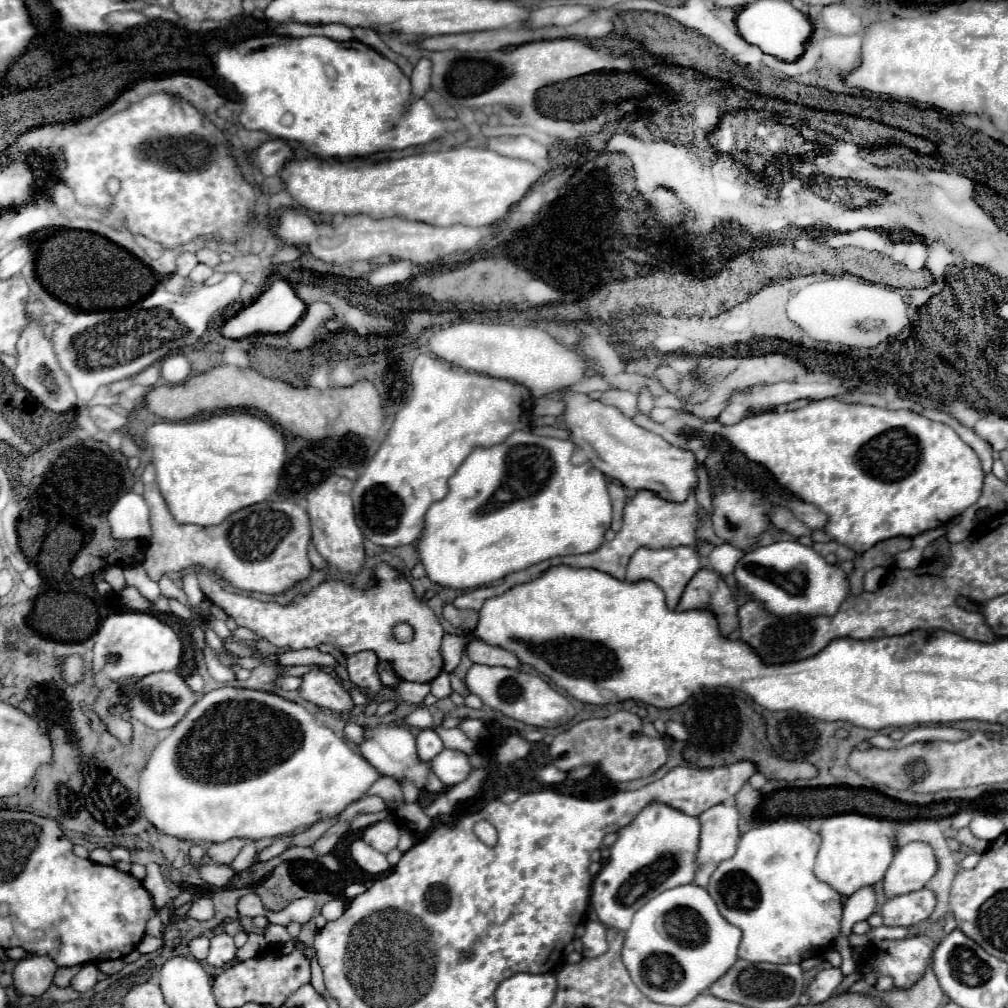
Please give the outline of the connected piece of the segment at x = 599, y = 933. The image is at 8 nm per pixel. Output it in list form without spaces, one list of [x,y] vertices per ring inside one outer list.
[[[591,921],[585,927],[585,935],[581,937],[583,941],[583,955],[585,957],[599,957],[607,951],[607,941],[605,941],[605,925],[599,921]]]

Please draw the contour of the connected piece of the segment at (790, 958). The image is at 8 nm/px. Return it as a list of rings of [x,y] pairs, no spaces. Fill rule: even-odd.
[[[779,819],[743,833],[737,853],[715,869],[707,891],[721,915],[743,931],[741,959],[801,963],[833,945],[843,907],[841,895],[813,875],[819,843],[819,835],[799,819]]]

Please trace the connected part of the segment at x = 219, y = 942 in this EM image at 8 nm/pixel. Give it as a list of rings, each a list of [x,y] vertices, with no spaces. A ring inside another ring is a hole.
[[[217,933],[211,937],[211,949],[209,949],[209,955],[205,961],[211,967],[225,967],[233,961],[235,951],[237,951],[237,947],[233,943],[233,937],[227,933]]]

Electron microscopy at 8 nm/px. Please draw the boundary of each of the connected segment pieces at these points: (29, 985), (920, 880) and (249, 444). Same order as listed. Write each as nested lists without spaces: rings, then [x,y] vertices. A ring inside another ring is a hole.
[[[33,955],[31,959],[23,959],[13,969],[13,987],[19,995],[41,997],[53,983],[53,975],[57,965],[51,957]]]
[[[907,843],[895,851],[895,857],[883,877],[887,899],[919,891],[935,875],[937,859],[927,843]]]
[[[223,411],[191,421],[163,421],[147,429],[159,491],[177,523],[211,527],[235,511],[265,501],[279,485],[285,439],[265,417]]]

